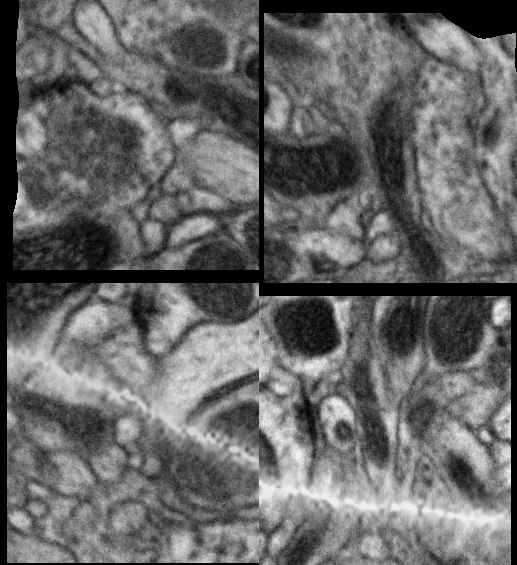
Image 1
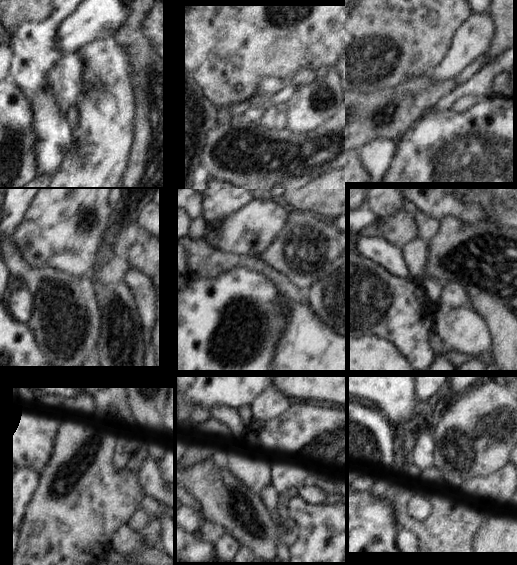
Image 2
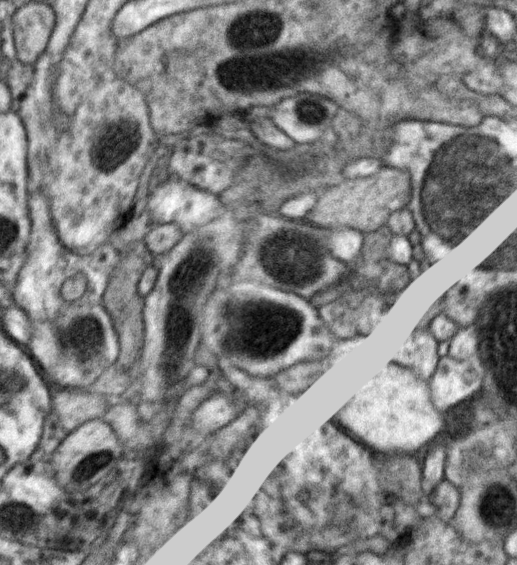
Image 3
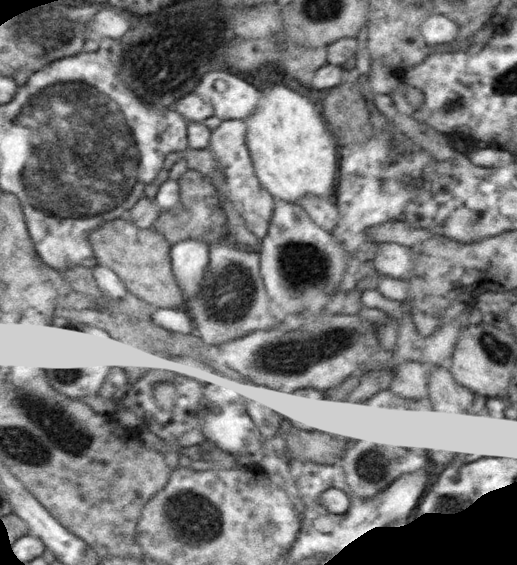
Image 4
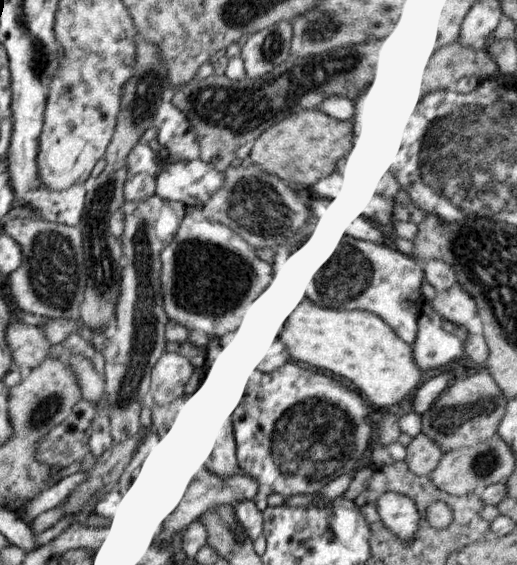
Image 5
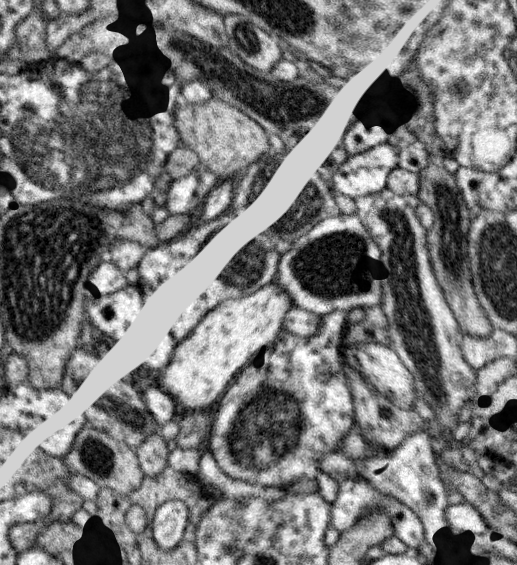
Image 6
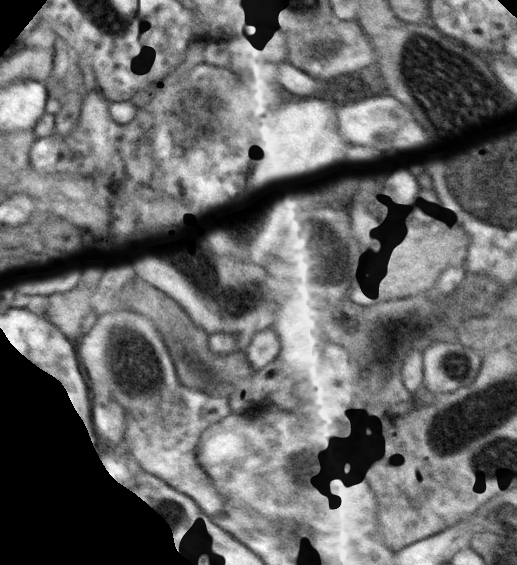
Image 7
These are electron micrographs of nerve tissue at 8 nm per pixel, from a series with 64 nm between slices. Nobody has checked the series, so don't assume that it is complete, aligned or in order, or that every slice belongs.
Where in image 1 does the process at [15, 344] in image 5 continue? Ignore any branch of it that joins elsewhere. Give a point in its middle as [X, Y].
[475, 407]

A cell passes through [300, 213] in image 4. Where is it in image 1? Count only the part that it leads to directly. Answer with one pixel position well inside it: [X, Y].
[310, 324]

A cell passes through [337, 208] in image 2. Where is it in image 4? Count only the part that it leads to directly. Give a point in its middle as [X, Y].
[141, 257]

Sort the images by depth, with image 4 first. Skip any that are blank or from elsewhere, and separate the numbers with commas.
4, 3, 7, 6, 5, 1, 2

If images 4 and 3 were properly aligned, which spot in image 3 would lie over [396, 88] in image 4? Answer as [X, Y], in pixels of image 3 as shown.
[394, 531]

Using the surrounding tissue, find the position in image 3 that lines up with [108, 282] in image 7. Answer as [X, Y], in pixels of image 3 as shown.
[114, 397]

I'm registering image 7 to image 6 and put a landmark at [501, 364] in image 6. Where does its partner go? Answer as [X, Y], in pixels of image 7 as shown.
[94, 283]

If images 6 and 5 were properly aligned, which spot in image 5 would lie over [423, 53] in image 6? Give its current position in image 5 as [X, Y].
[138, 48]

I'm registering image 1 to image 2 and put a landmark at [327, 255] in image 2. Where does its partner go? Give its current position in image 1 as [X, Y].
[247, 239]

